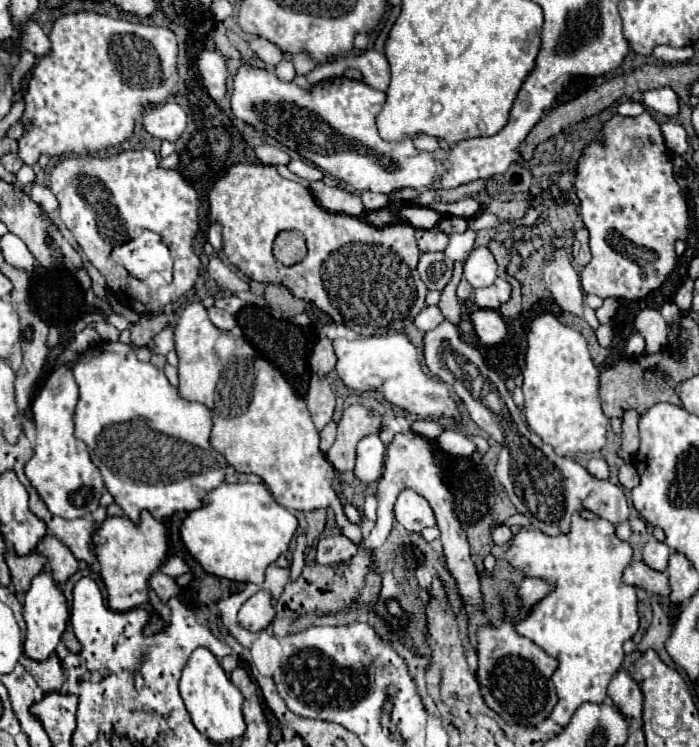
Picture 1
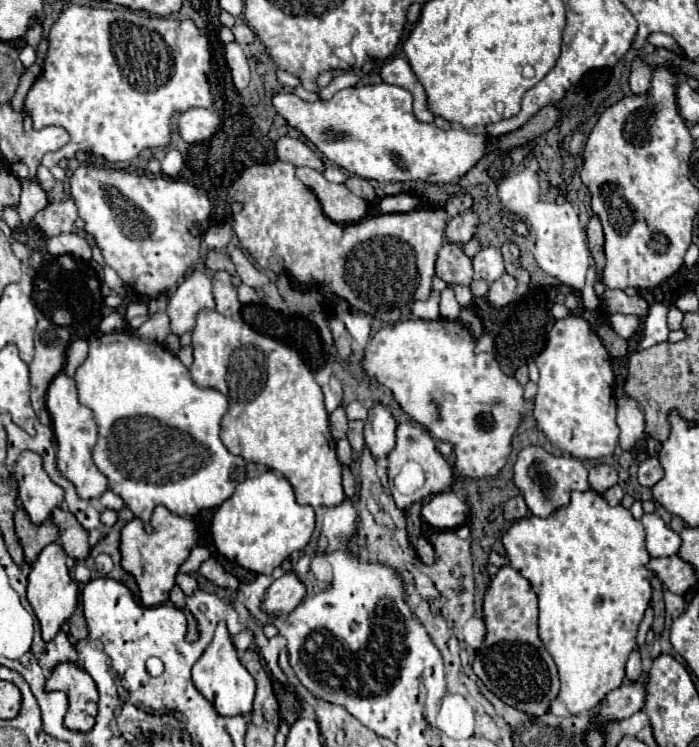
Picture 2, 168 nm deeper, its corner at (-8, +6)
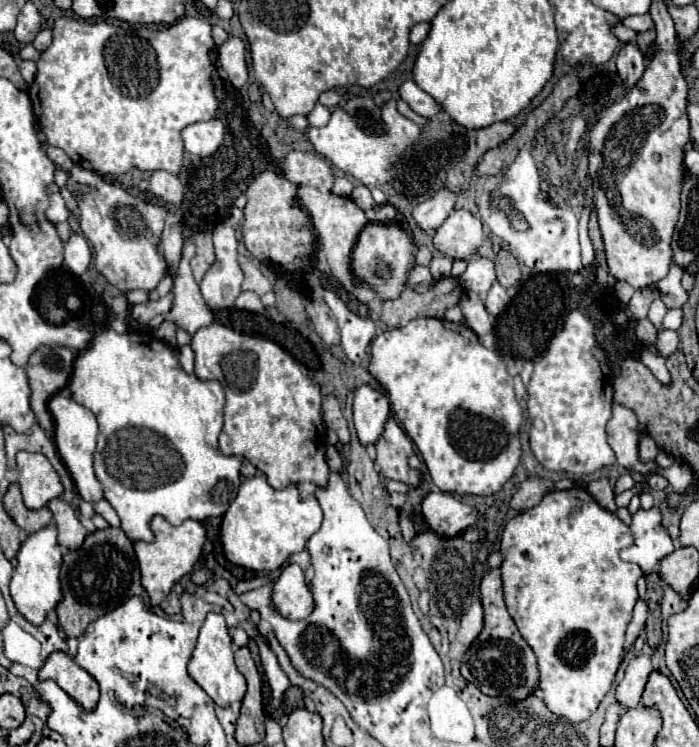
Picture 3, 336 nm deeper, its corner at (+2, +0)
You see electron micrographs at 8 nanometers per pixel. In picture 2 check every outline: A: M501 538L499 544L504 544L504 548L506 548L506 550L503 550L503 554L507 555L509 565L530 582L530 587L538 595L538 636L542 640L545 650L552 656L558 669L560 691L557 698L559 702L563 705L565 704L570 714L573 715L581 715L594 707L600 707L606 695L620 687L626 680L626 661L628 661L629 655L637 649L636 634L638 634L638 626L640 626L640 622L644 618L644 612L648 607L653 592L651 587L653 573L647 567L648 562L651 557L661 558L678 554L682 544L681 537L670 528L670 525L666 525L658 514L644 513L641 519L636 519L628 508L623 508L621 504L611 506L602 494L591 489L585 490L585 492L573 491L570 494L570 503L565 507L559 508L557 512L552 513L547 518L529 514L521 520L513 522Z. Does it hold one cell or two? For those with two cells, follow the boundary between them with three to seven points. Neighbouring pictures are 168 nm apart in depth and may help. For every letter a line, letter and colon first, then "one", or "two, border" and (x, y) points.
A: two, border (641, 519), (645, 533), (644, 547), (651, 556)

